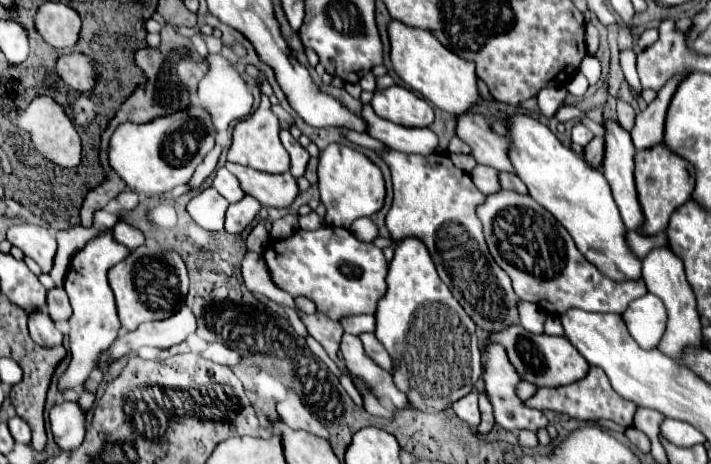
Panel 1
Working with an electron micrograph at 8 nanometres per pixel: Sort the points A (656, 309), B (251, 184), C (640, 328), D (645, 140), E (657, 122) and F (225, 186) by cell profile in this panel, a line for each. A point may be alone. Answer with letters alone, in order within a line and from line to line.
A C
B
D E
F

